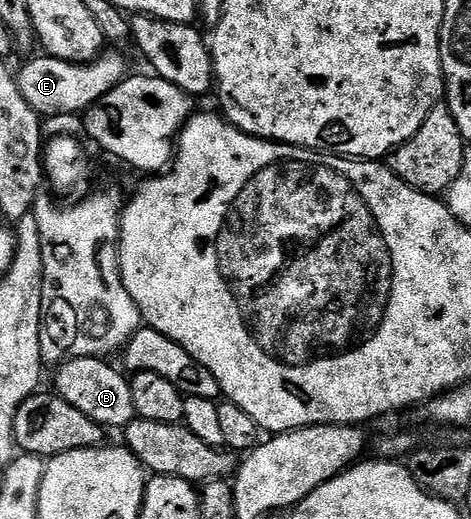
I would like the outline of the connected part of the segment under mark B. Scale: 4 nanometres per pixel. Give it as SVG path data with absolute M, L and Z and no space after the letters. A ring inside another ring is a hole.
M104 358L68 359L56 368L56 394L66 399L79 413L87 413L91 421L106 429L124 429L133 419L138 418L135 397L131 395L129 379L121 376Z

